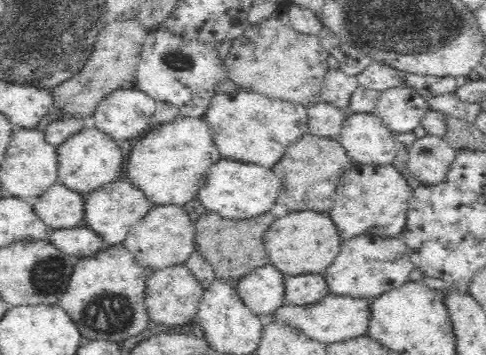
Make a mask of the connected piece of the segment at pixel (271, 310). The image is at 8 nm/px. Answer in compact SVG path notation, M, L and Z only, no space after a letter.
M267 264L236 281L237 293L252 313L273 316L284 305L287 275Z

